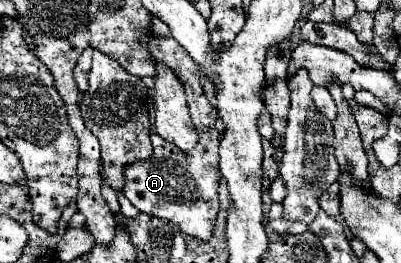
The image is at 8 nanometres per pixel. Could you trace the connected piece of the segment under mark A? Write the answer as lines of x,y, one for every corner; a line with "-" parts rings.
152,16
152,32
148,40
148,50
156,60
166,62
166,66
174,72
174,76
182,82
186,100
190,106
192,124
200,136
196,148
192,152
180,152
174,144
162,140
156,132
152,132
152,158
138,160
138,164
128,164
124,168
124,196
140,210
150,216
158,216
174,222
184,234
208,240
214,230
214,220
218,214
218,186
220,186
220,168
218,168
218,130
214,126
218,112
210,106
204,90
200,86
198,64
188,56
188,52
172,40
166,24

